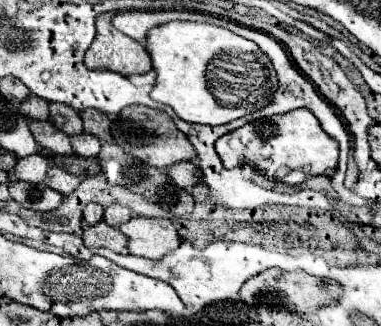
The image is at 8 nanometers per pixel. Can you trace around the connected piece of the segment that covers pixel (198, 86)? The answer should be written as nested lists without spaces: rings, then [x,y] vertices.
[[[167,22],[165,26],[157,26],[147,34],[147,52],[153,60],[153,70],[157,72],[157,84],[151,90],[151,98],[171,106],[173,112],[185,122],[209,126],[233,122],[241,116],[263,110],[279,88],[279,80],[271,60],[255,42],[213,24]]]

